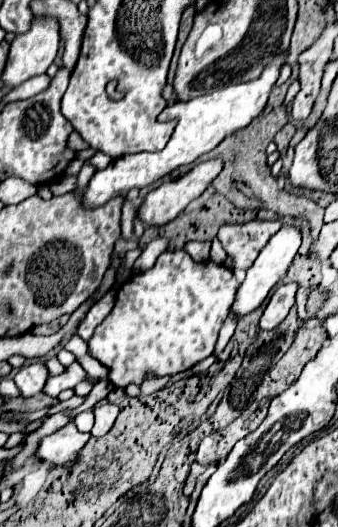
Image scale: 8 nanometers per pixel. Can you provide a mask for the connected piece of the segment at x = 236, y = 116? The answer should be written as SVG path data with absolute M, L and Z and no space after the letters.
M282 51L280 55L276 55L276 59L272 59L272 63L268 63L268 67L264 67L262 75L254 81L224 87L210 95L202 95L192 101L174 103L174 105L166 107L157 119L161 122L172 121L172 119L178 121L174 135L166 143L166 147L156 153L144 151L144 153L118 157L106 169L96 171L84 191L84 207L100 207L116 195L126 195L132 187L142 189L146 185L152 185L154 181L172 173L176 167L190 165L200 155L212 151L224 137L232 135L234 131L240 131L242 127L248 127L248 123L252 123L252 119L256 119L260 115L260 111L264 109L264 105L270 97L270 91L280 75L280 67L286 63L286 57L288 57L288 51Z

